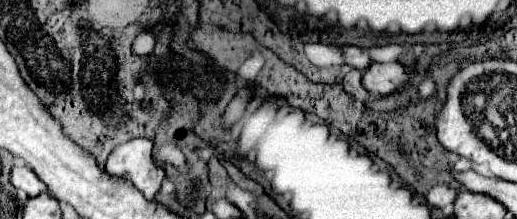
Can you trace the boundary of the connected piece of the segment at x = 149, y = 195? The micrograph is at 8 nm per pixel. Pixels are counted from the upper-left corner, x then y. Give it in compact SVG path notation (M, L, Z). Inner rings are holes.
M147 137L131 139L115 147L105 165L107 173L131 181L145 199L153 201L163 181L163 169L153 163L153 141Z

